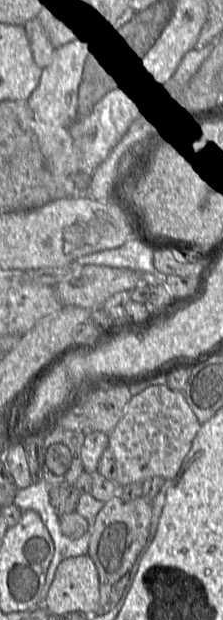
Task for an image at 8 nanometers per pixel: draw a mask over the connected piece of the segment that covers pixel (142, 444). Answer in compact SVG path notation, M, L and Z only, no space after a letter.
M154 385L132 396L123 416L109 433L108 448L116 462L114 483L119 488L153 476L172 480L200 426L181 391L172 391L167 385Z

